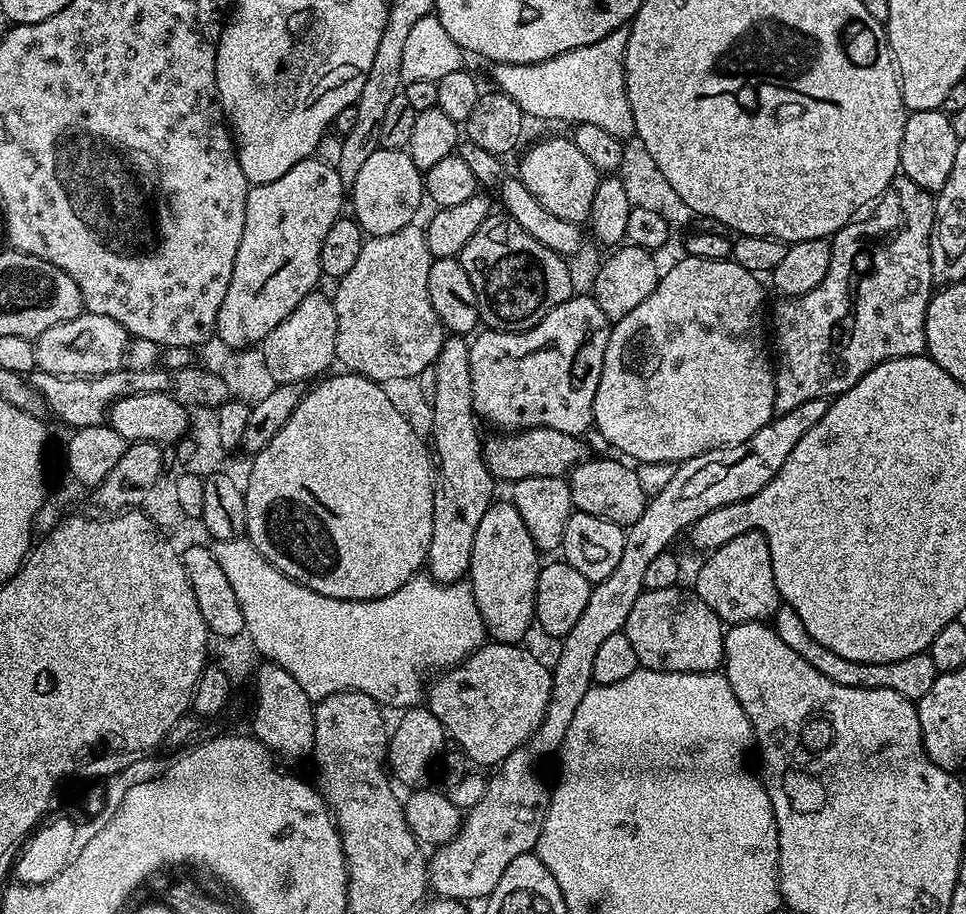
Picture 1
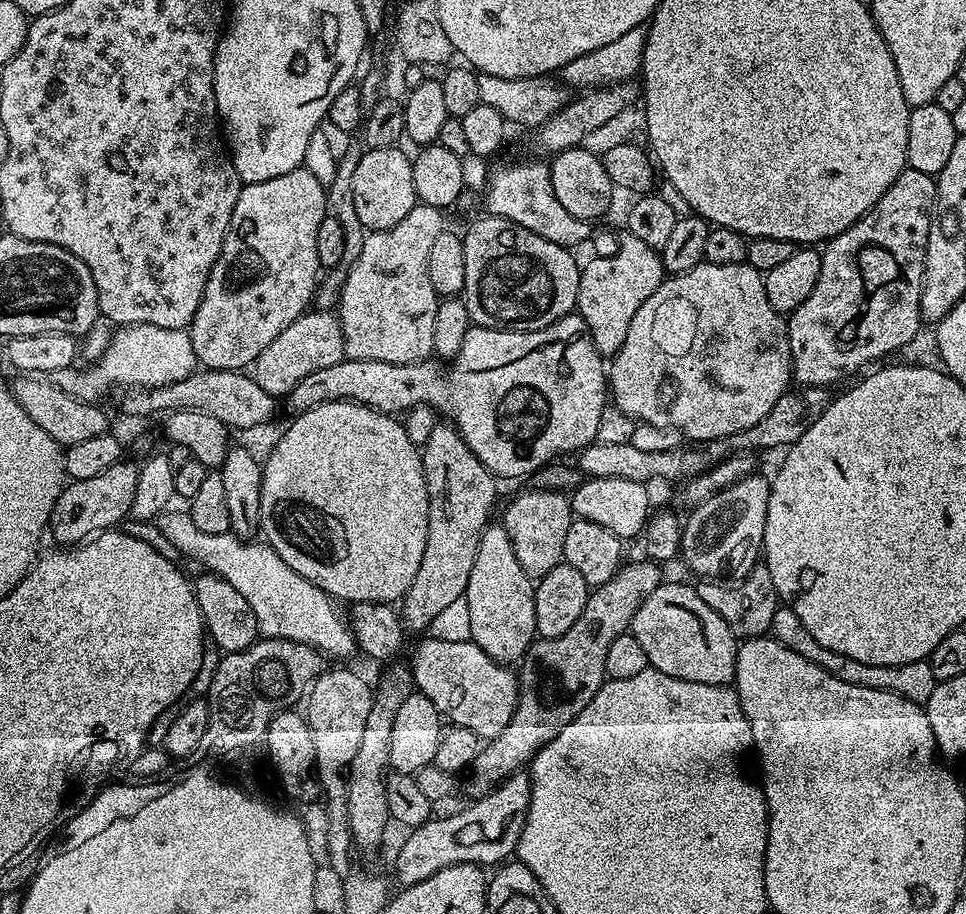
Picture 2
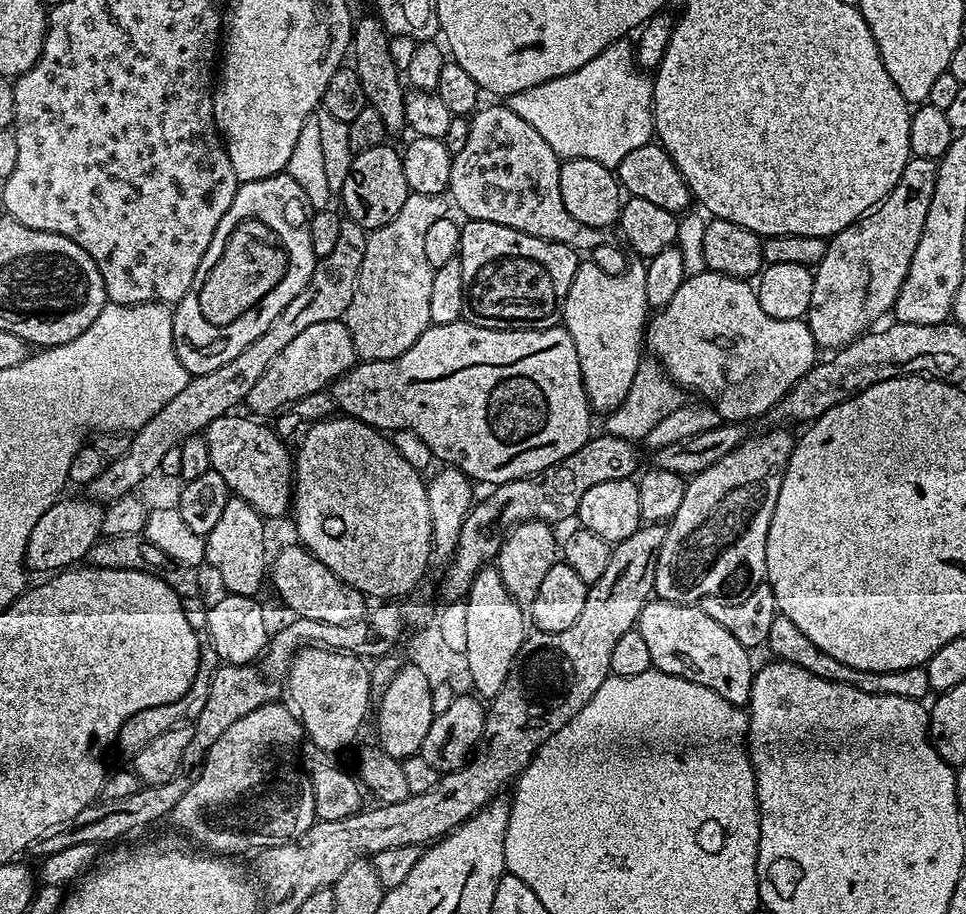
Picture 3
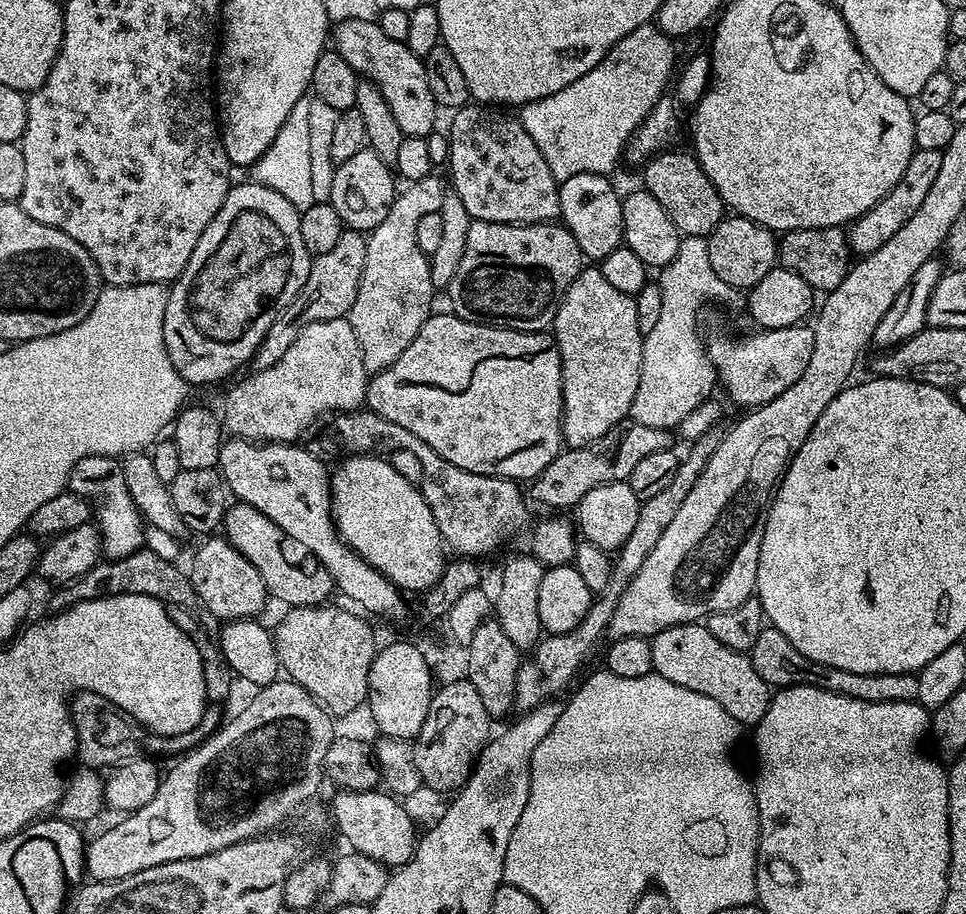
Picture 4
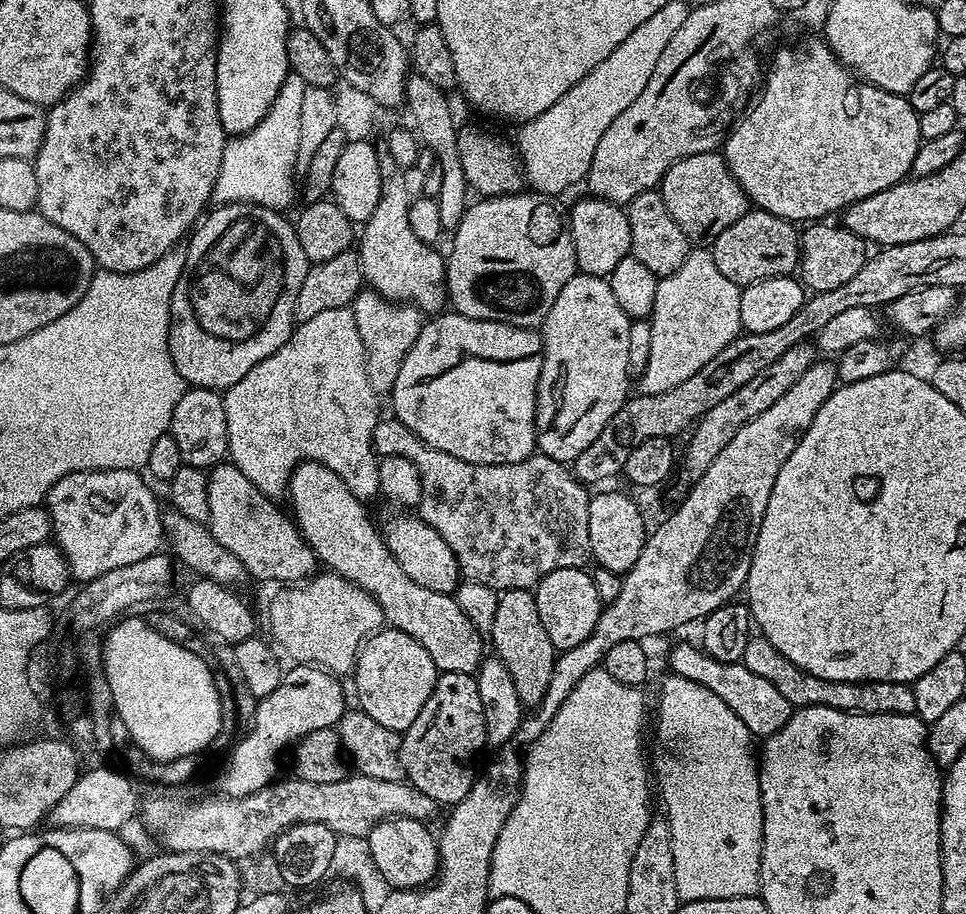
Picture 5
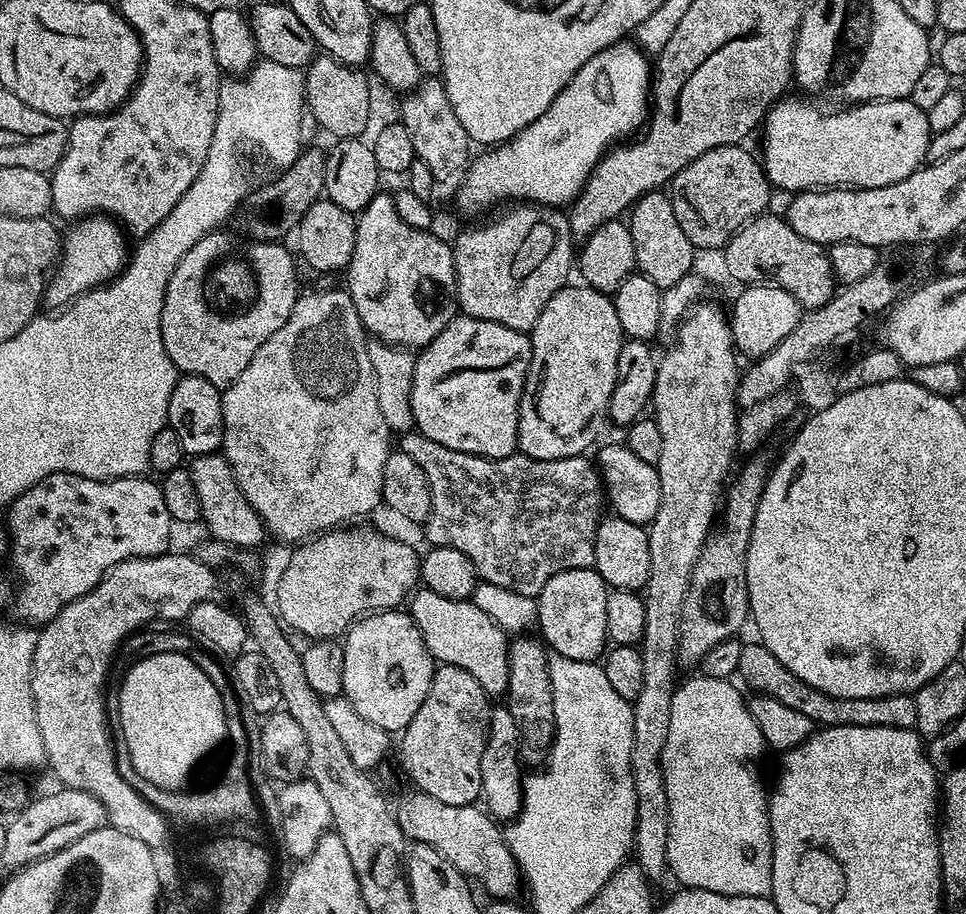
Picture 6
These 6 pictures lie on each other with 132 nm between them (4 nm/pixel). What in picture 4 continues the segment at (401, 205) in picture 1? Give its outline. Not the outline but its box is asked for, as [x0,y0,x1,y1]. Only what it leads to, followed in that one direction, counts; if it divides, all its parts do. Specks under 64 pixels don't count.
[330,150,398,234]

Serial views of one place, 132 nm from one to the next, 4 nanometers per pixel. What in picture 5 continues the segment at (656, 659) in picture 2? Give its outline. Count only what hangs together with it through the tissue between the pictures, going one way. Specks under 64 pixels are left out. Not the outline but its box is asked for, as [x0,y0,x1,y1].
[668,644,794,738]

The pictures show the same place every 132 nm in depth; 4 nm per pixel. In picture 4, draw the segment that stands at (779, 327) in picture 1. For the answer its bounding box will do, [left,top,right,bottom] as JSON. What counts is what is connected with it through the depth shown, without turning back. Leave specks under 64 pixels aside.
[847,148,942,253]

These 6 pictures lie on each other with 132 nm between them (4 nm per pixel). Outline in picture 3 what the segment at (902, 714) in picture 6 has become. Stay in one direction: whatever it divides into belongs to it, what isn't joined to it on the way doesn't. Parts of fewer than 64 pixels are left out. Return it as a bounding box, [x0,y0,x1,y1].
[766,614,932,701]

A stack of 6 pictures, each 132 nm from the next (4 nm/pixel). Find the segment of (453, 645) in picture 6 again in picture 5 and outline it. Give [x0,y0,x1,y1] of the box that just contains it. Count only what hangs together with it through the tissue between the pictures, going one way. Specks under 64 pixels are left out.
[287,460,486,674]

